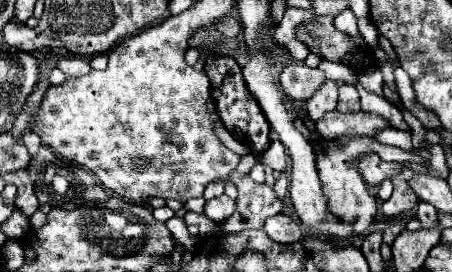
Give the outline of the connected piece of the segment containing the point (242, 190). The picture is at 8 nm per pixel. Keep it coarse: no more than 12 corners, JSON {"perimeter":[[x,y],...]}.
{"perimeter":[[232,171],[238,187],[236,213],[222,233],[262,229],[282,213],[274,187]]}

